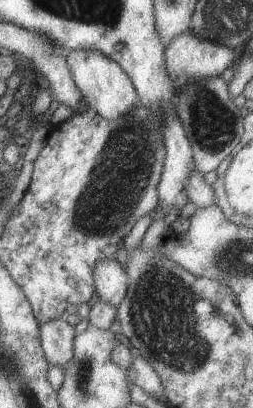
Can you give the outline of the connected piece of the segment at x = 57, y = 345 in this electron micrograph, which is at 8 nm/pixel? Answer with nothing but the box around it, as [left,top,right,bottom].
[39,317,73,369]

